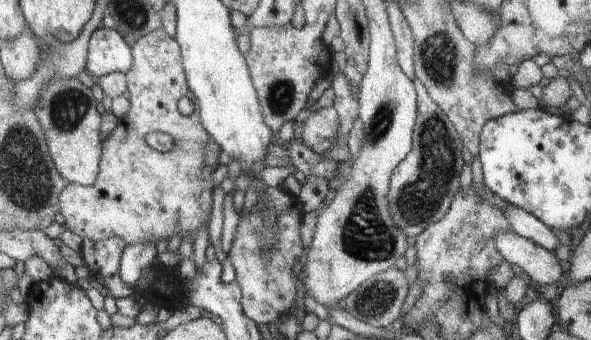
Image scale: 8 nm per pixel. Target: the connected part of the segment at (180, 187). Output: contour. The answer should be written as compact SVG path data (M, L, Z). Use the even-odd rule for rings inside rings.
M161 27L138 39L132 47L134 62L126 73L126 86L130 93L129 111L119 119L109 138L102 142L102 154L97 179L92 186L77 186L68 183L59 194L60 212L65 217L65 224L73 233L84 241L100 242L109 237L121 237L127 246L135 244L157 244L161 239L171 239L179 231L179 237L193 236L192 246L196 269L199 270L207 261L210 252L208 223L212 209L213 173L219 167L221 146L205 131L197 100L189 89L182 53L178 40L167 35ZM187 97L196 104L189 116L184 116L177 108L177 101ZM163 132L176 139L171 152L158 152L145 141L147 134Z

